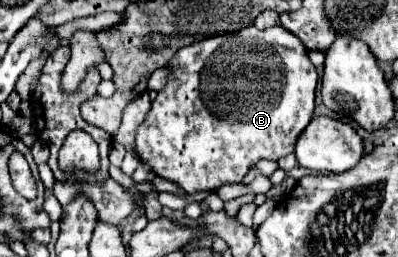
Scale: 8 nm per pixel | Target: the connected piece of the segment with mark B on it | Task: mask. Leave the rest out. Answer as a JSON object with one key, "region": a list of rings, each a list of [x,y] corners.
{"region":[[[250,25],[250,27],[246,27],[242,31],[236,31],[236,33],[226,33],[226,35],[216,35],[216,37],[210,37],[210,39],[196,41],[192,45],[182,47],[172,57],[170,69],[172,69],[172,75],[168,79],[168,85],[152,101],[150,113],[146,115],[144,123],[138,127],[138,133],[136,133],[136,151],[138,151],[138,157],[142,161],[146,161],[154,169],[156,175],[178,183],[186,193],[196,193],[196,191],[204,191],[204,189],[216,189],[216,187],[220,187],[224,183],[240,183],[244,179],[246,171],[258,159],[274,159],[274,161],[278,161],[280,157],[292,153],[296,137],[304,131],[304,127],[312,119],[314,89],[316,89],[318,73],[316,73],[314,65],[308,59],[308,49],[302,47],[302,41],[296,35],[290,35],[282,25],[274,25],[274,27],[264,29],[264,31],[260,31],[260,29],[256,29],[256,27]]]}

